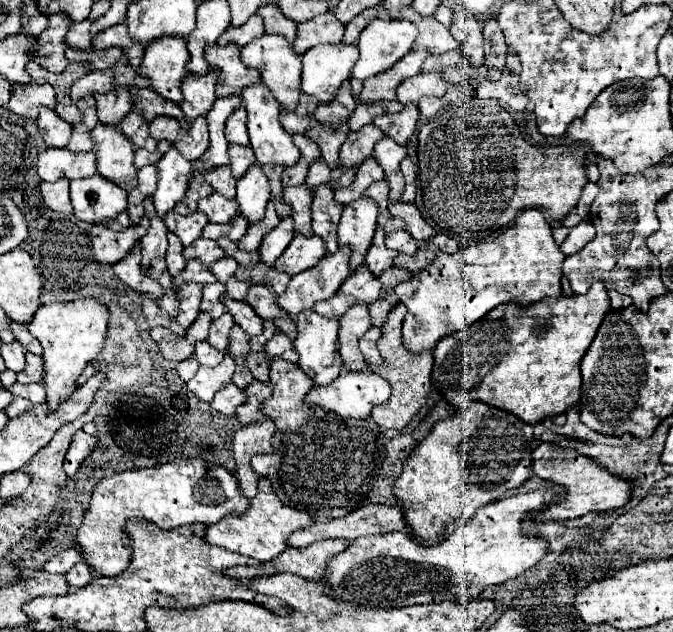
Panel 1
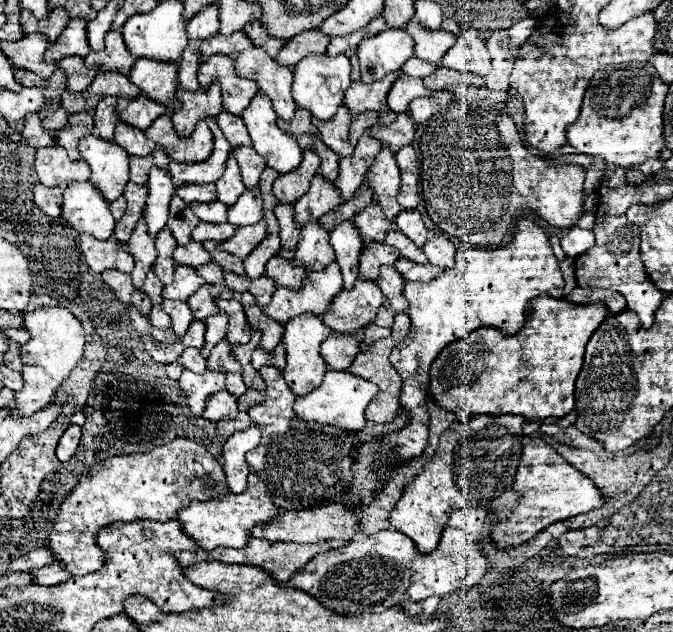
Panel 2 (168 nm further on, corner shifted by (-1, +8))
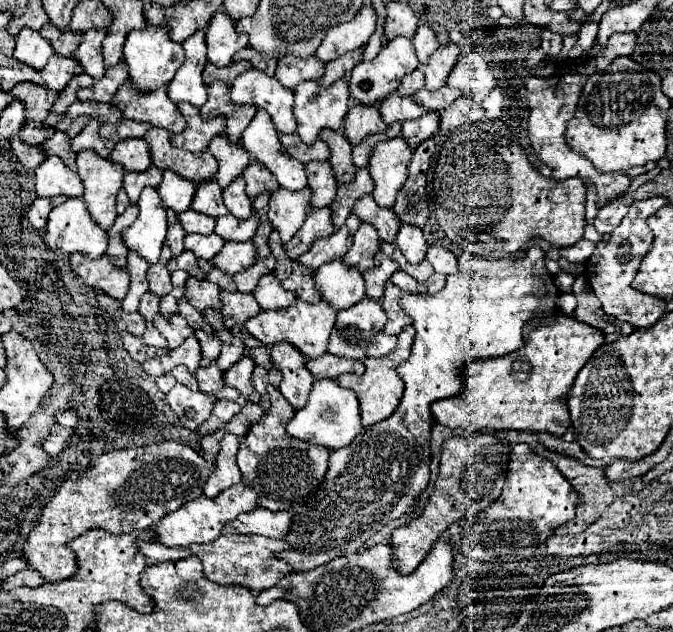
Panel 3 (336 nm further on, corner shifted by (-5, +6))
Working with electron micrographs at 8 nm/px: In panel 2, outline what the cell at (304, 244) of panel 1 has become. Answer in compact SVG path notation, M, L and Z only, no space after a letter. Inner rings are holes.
M278 255L272 257L268 263L266 263L266 271L264 271L274 283L276 283L276 289L280 287L290 287L294 291L298 291L302 287L302 281L304 281L304 271L298 271L298 267L292 267L292 261L286 261L286 259L280 259Z

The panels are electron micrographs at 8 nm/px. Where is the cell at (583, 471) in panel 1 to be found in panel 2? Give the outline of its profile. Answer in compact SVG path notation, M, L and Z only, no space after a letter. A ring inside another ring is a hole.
M530 439L524 443L512 489L520 495L514 513L508 517L504 525L492 523L488 529L490 541L496 543L496 549L500 551L526 543L536 533L544 531L550 523L598 509L604 503L604 497L596 491L596 485L588 477L584 477L580 471L576 471L570 463L566 463L542 439Z

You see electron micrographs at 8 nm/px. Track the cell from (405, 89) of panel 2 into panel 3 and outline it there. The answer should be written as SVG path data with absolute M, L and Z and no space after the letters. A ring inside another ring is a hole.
M396 89L396 93L392 93L392 97L386 97L380 103L380 113L386 125L394 123L394 121L408 121L408 119L418 119L426 113L426 109L416 103L412 97L400 97L400 91Z

